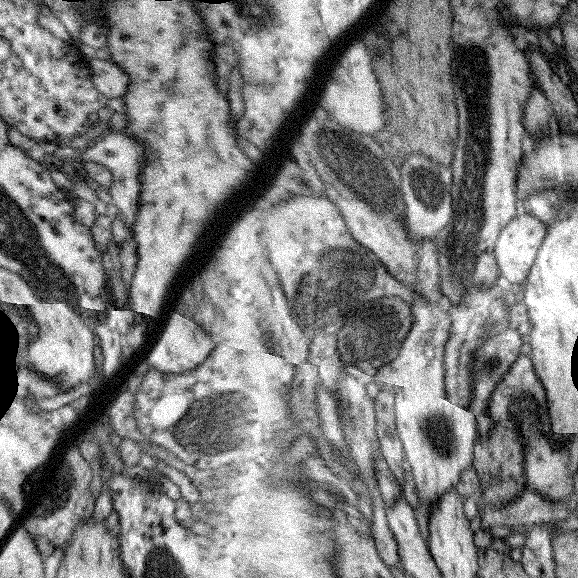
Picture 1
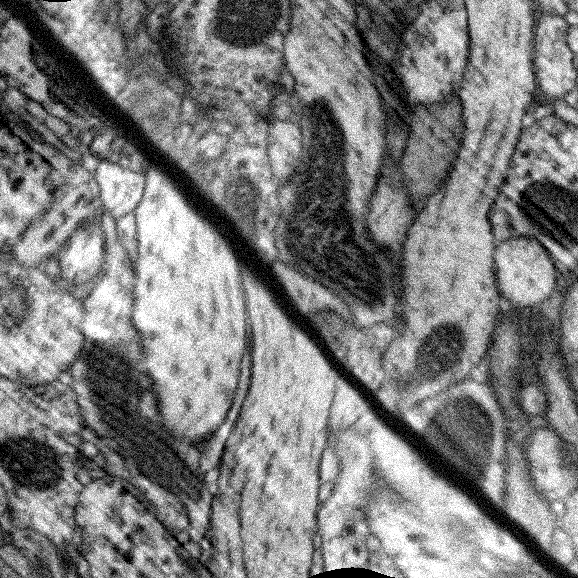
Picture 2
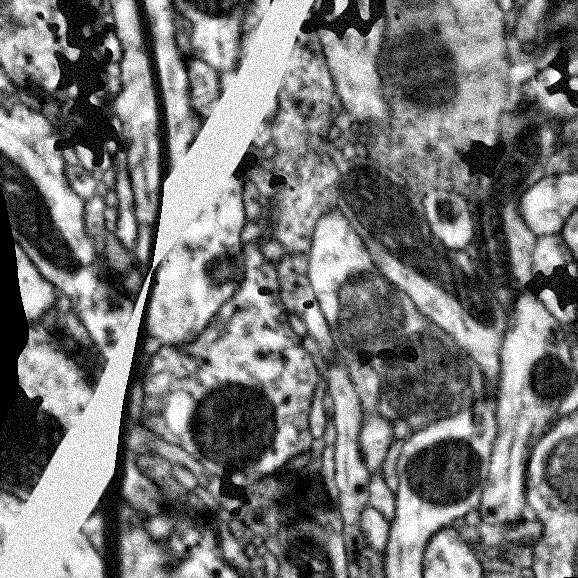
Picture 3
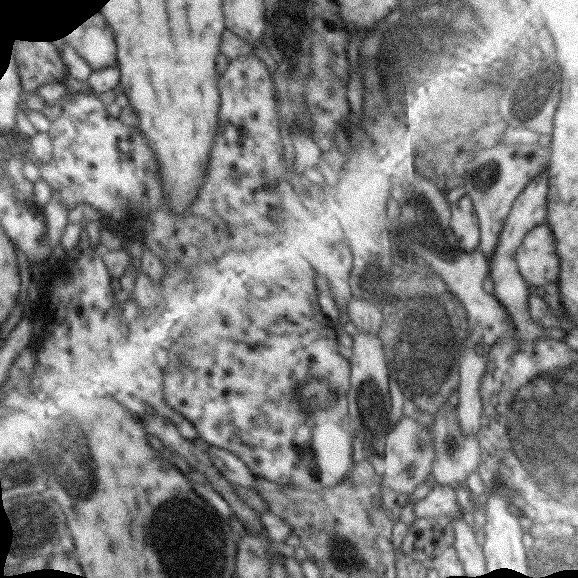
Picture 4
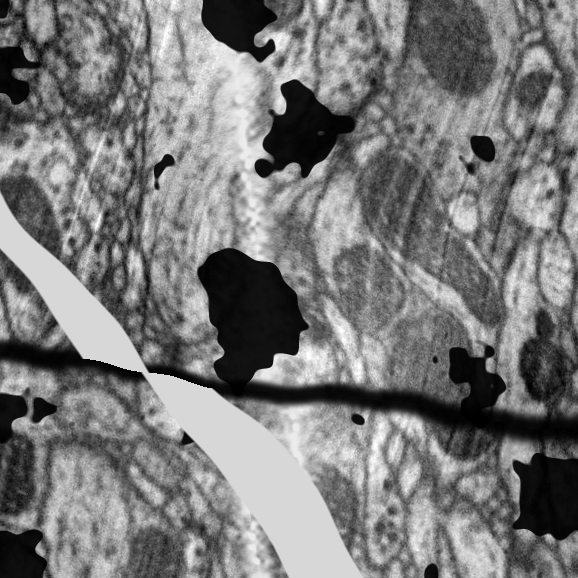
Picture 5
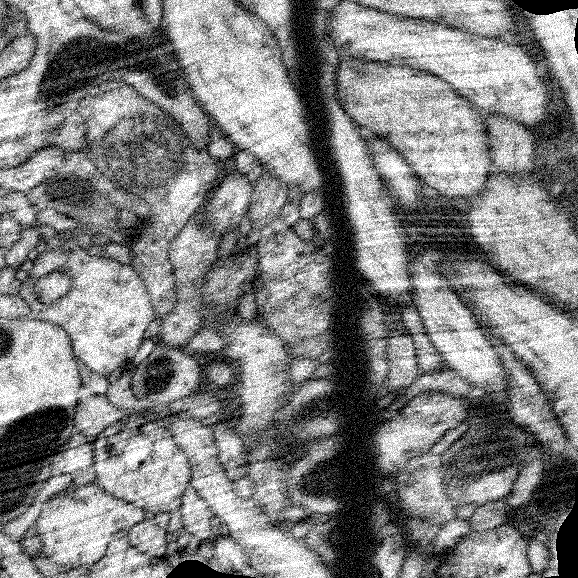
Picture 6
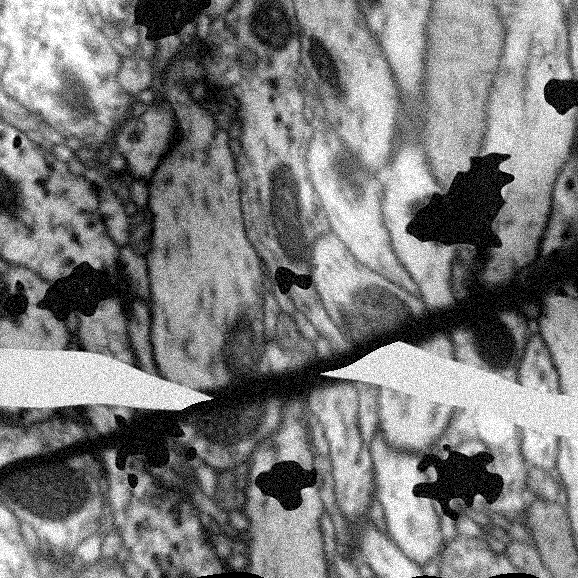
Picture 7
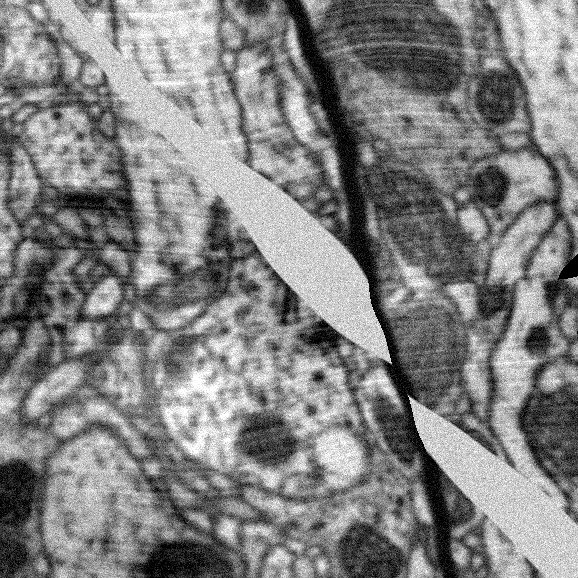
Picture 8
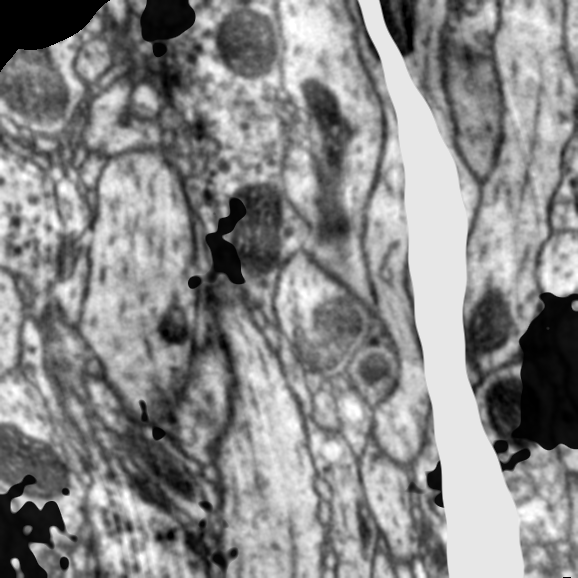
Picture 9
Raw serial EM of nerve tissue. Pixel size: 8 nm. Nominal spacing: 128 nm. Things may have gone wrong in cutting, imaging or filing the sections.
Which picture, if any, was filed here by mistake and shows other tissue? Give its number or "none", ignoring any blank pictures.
6

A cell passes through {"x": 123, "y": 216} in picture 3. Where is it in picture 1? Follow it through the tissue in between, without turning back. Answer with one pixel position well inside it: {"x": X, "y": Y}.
{"x": 118, "y": 152}

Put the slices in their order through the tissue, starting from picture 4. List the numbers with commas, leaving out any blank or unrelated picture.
4, 8, 5, 3, 1, 7, 9, 2

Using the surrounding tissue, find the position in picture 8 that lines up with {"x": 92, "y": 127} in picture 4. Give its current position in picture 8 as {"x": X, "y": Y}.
{"x": 72, "y": 122}

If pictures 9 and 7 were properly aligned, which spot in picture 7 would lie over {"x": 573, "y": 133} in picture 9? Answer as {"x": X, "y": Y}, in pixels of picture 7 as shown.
{"x": 562, "y": 150}

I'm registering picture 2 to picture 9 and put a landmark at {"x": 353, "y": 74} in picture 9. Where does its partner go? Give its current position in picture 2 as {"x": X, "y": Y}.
{"x": 355, "y": 74}

